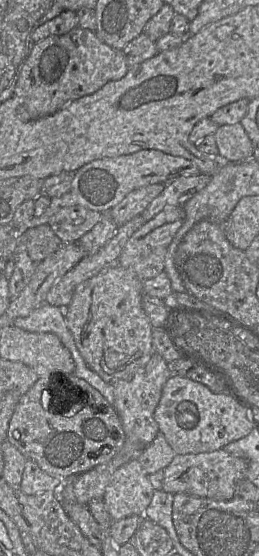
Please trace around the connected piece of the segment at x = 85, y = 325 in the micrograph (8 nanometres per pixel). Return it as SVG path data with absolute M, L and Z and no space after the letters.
M116 263L79 285L64 310L67 327L86 364L112 385L131 379L155 353L153 327L142 307L143 283Z

